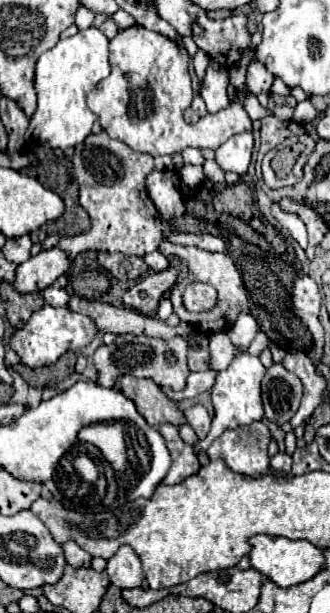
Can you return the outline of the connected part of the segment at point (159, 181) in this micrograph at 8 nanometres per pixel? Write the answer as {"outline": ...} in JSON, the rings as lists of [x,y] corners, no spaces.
{"outline":[[[152,171],[146,179],[148,195],[156,205],[160,217],[170,221],[184,215],[184,199],[180,195],[180,179],[174,171]]]}

